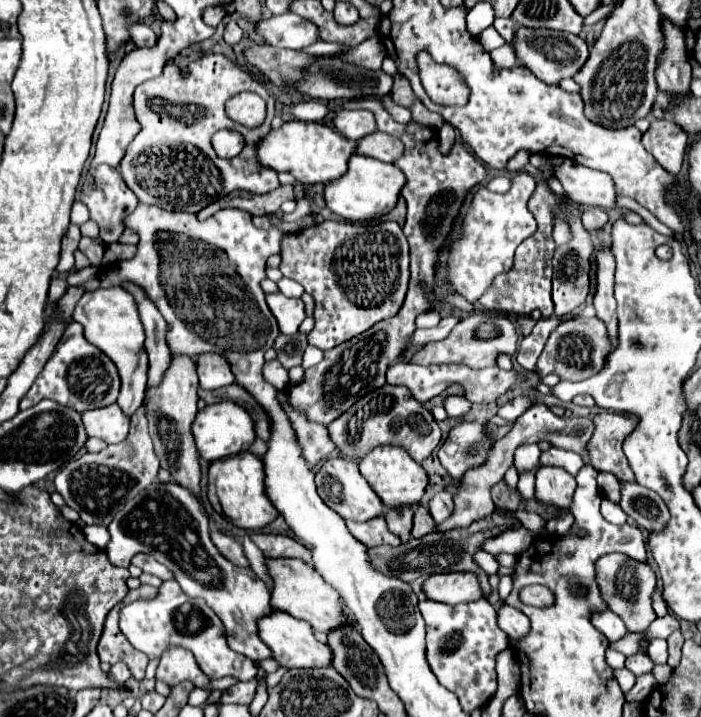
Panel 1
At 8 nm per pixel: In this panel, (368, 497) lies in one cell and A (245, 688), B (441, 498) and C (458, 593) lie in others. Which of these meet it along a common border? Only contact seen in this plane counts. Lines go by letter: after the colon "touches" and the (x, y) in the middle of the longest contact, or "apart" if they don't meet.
A: apart
B: apart
C: apart

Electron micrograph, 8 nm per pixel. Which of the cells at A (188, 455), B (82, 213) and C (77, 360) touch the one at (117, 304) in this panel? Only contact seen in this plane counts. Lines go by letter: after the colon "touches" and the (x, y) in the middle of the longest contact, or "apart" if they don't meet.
A: touches (143, 397)
B: apart
C: touches (103, 353)

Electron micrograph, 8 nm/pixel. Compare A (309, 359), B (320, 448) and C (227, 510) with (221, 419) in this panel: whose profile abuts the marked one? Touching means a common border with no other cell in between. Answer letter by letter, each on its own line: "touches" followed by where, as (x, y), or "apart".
A: apart
B: apart
C: touches (230, 455)

